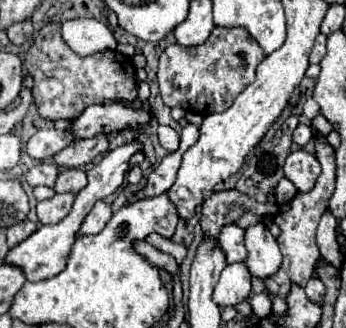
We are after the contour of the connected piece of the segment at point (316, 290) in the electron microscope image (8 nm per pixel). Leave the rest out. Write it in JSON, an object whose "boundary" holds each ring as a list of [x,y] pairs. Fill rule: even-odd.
{"boundary":[[[312,277],[308,283],[306,283],[306,295],[308,299],[316,301],[316,303],[322,303],[322,297],[324,297],[324,283],[318,279],[318,277]]]}

